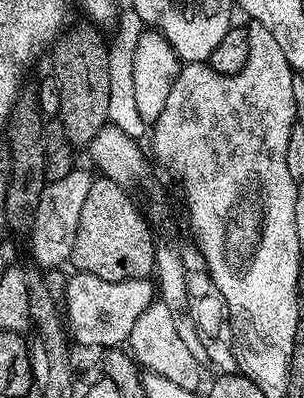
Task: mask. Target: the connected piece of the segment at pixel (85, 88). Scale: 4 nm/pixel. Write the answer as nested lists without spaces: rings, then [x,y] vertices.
[[[82,30],[65,35],[53,49],[52,76],[60,91],[58,120],[76,148],[87,147],[107,125],[110,97],[110,70],[107,41],[100,40],[97,31]]]

